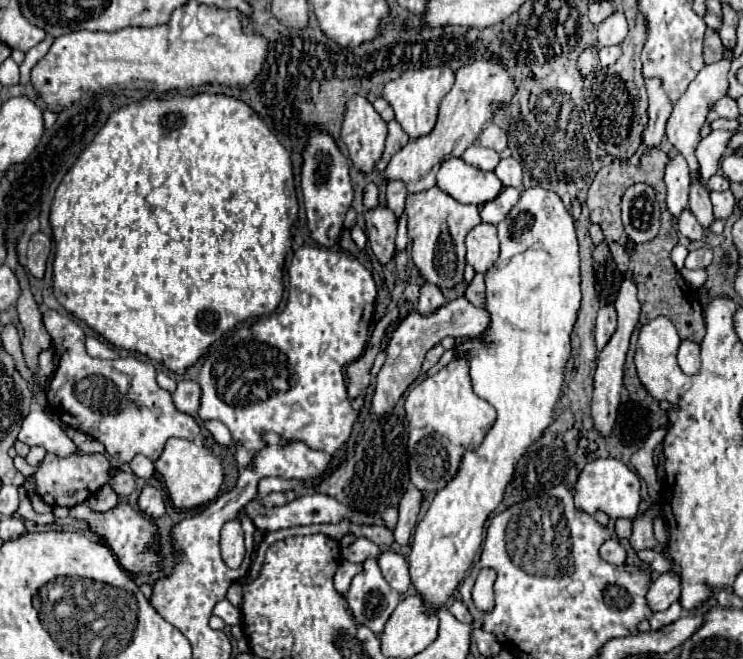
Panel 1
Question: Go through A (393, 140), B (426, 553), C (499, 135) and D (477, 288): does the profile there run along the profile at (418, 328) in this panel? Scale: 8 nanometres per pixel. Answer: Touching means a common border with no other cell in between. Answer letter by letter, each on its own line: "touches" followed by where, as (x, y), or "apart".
A: apart
B: touches (487, 328)
C: apart
D: touches (473, 303)

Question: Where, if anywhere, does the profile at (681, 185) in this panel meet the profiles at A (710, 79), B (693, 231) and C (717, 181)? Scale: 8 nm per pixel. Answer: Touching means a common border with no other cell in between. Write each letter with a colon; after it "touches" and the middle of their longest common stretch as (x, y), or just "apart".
A: touches (685, 159)
B: touches (680, 211)
C: apart

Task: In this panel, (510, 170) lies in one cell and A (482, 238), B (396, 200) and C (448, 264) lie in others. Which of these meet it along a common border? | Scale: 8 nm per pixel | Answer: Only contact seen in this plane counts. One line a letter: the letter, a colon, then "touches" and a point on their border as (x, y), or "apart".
A: apart
B: apart
C: apart

